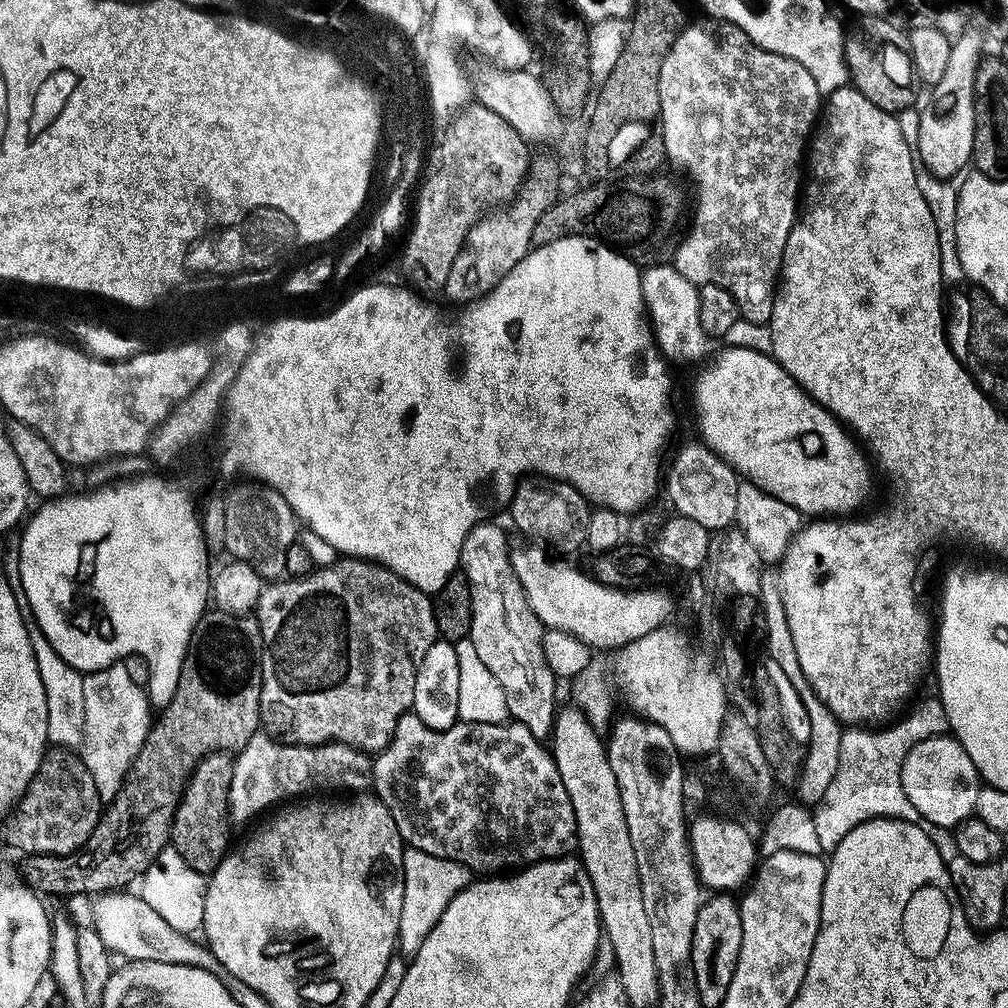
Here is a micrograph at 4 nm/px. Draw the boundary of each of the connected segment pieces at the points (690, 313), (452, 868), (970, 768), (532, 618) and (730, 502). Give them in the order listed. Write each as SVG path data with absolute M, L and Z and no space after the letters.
M668 262L645 267L640 274L640 285L646 315L652 325L652 334L661 356L672 362L681 360L684 364L699 365L709 355L710 337L698 322L697 285L682 278L682 274L678 274L678 270Z
M417 848L404 849L404 893L402 894L402 918L398 922L396 942L399 951L411 958L418 954L422 942L426 942L426 934L434 930L438 918L442 918L442 910L450 906L450 902L470 882L470 870L457 860L438 858L434 854L426 854Z
M937 734L918 742L906 755L901 768L902 790L910 798L910 806L922 814L926 822L939 828L955 830L976 811L982 781L970 754L951 734Z
M492 522L476 523L470 534L466 534L466 542L462 542L460 551L462 571L470 582L472 595L472 625L468 636L474 650L478 650L478 658L482 658L482 666L486 666L486 670L490 670L490 674L498 678L498 686L502 686L506 696L509 717L515 723L526 726L526 730L537 738L547 737L552 731L552 722L556 719L558 711L558 703L556 704L558 678L546 666L540 620L524 600L524 592L512 572L508 538L498 525L488 523Z
M702 442L684 444L676 452L672 465L667 465L662 488L668 491L668 500L681 516L698 522L709 530L731 529L736 523L738 510L738 474L718 454L714 454Z

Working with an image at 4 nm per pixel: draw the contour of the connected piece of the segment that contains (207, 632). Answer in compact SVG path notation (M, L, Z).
M215 610L205 611L200 617L200 621L196 623L196 629L192 632L192 637L188 643L188 652L184 656L182 662L182 674L178 678L178 690L174 690L174 698L170 698L170 702L159 713L160 717L155 717L154 723L149 727L148 737L142 746L142 750L134 758L134 762L130 766L130 770L126 774L124 784L118 790L118 794L107 805L106 814L101 815L100 820L96 824L95 830L92 832L91 838L86 845L86 853L88 852L88 860L80 860L77 864L66 856L54 855L34 855L25 857L20 876L23 883L29 888L41 895L52 894L54 896L74 896L76 894L100 894L105 890L120 890L132 879L143 876L144 872L154 862L157 854L170 844L172 835L172 819L176 813L176 803L180 800L180 795L184 792L184 785L187 784L189 778L192 777L192 771L196 769L196 764L204 756L210 755L212 752L227 752L235 754L241 752L246 746L246 742L250 742L250 738L257 735L260 723L260 687L262 686L262 678L260 677L260 631L258 630L258 622L255 615L235 616L234 614L226 614L225 612L217 612Z

